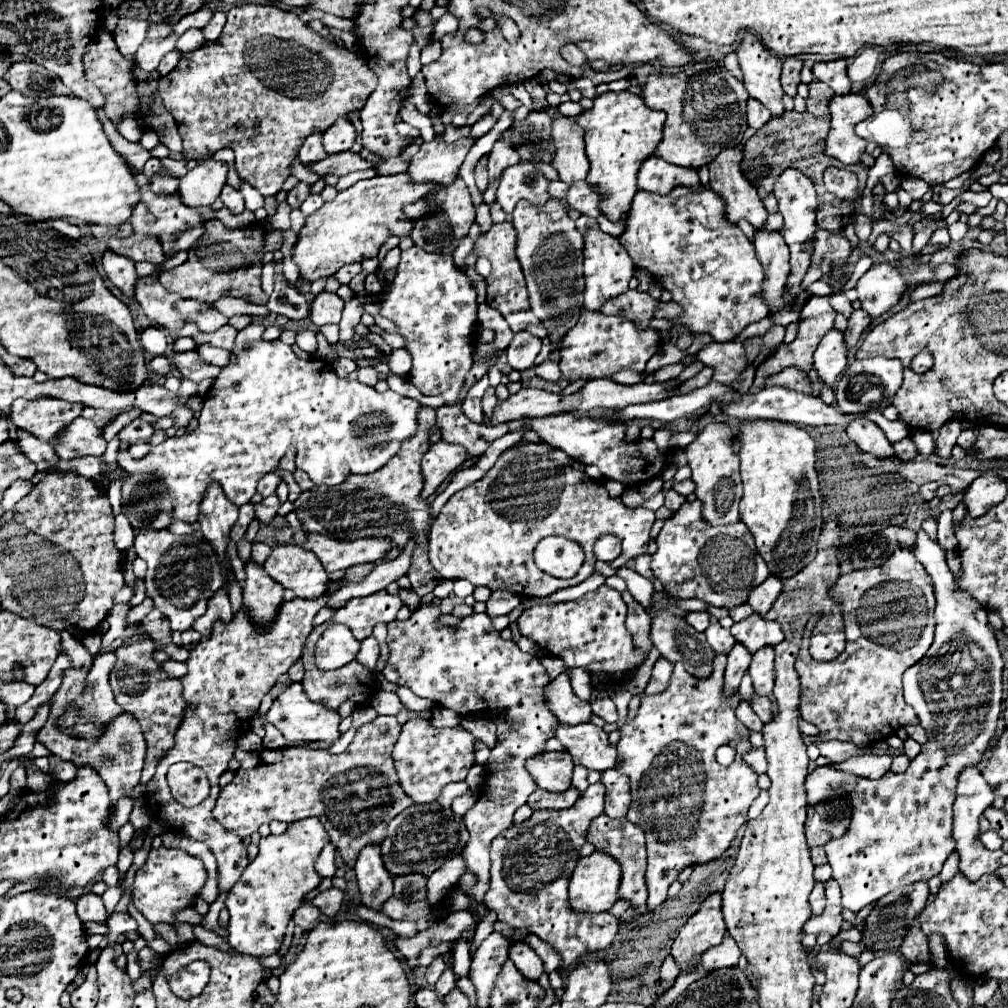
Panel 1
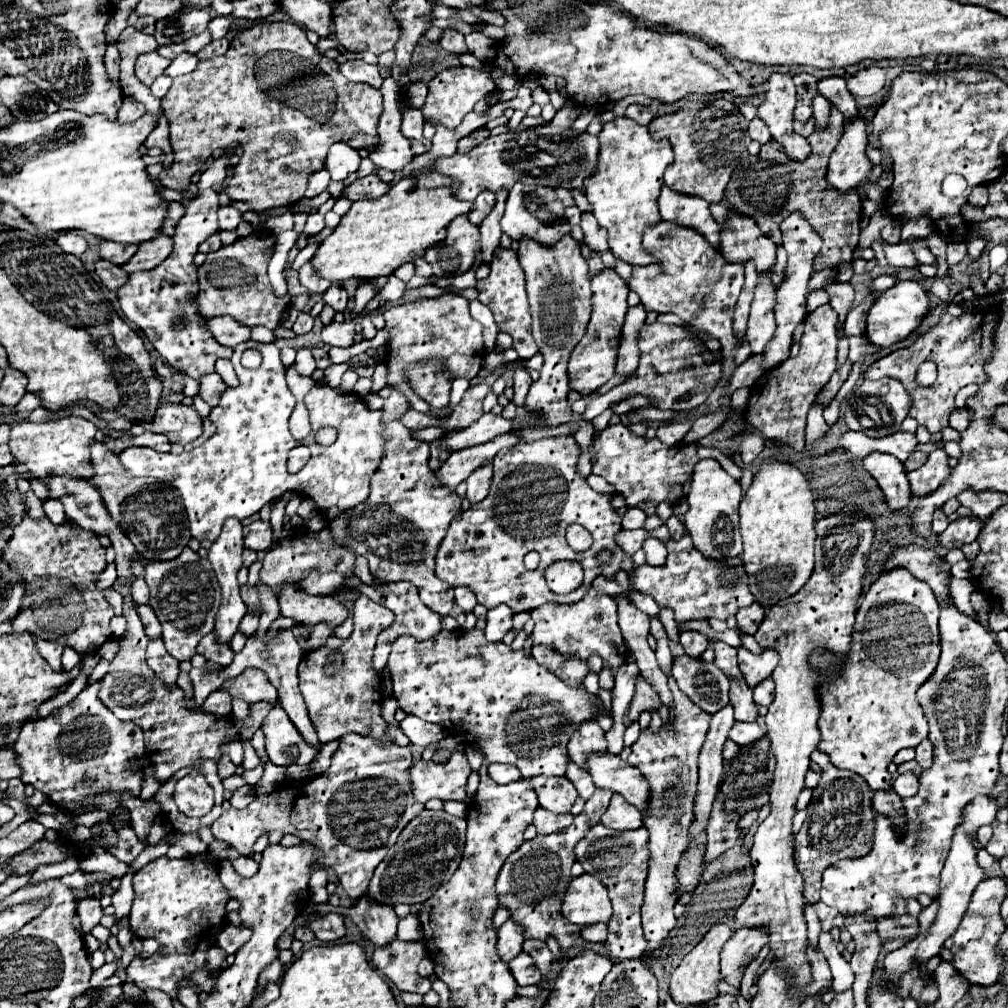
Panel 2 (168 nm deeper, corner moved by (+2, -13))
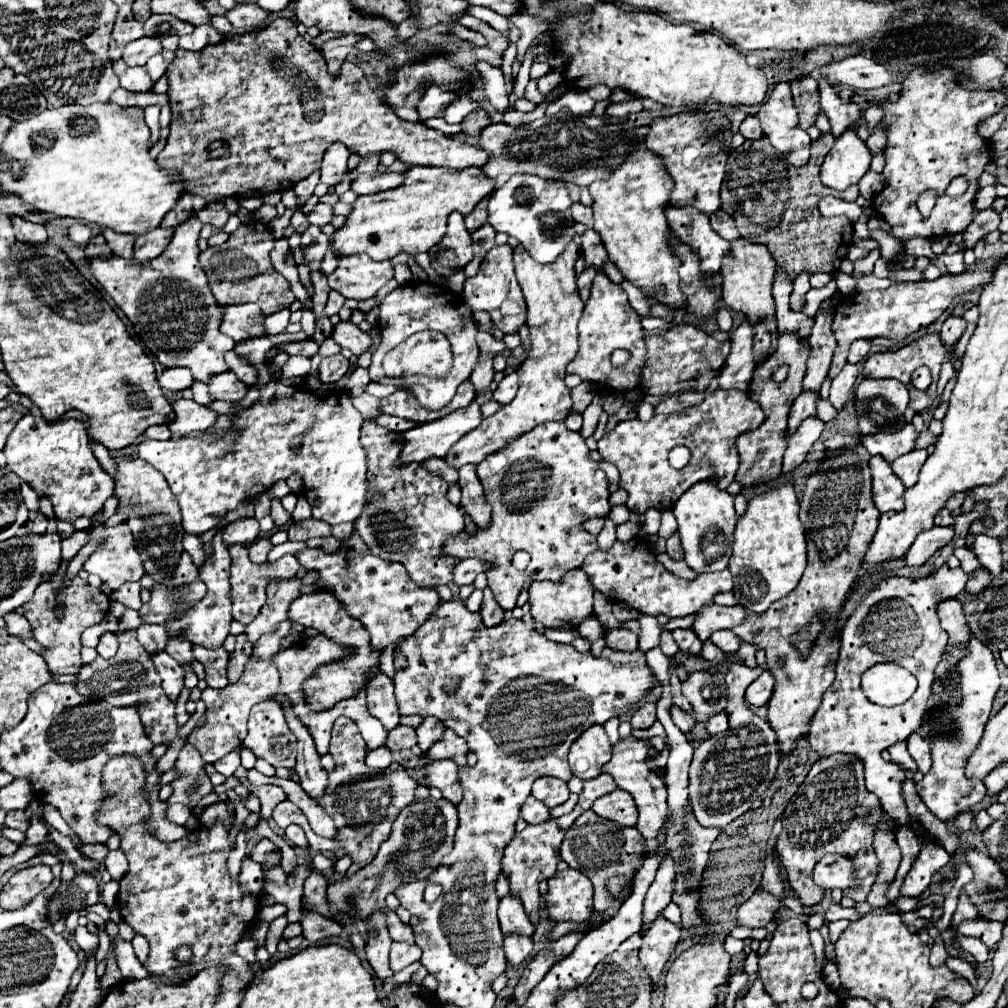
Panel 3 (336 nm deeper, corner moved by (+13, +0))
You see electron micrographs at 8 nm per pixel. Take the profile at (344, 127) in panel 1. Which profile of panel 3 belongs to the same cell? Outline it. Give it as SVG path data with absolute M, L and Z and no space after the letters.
M333 142L321 162L321 182L327 186L335 186L343 180L343 174L347 172L347 158L349 158L349 148L345 148L341 142Z

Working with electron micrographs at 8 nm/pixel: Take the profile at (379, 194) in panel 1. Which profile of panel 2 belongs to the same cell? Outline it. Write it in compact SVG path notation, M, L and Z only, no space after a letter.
M416 173L392 185L382 199L354 201L336 231L322 241L312 263L318 277L328 281L342 279L376 279L392 275L400 265L422 257L428 247L444 241L446 227L458 215L468 215L474 203L460 201L452 195L452 179L436 173Z

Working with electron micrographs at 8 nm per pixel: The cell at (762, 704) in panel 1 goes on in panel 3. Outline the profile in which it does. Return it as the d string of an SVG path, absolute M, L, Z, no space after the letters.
M709 640L703 642L703 650L701 650L699 656L705 658L705 660L709 660L709 662L715 662L715 664L721 664L725 660L725 654L717 646L713 646Z

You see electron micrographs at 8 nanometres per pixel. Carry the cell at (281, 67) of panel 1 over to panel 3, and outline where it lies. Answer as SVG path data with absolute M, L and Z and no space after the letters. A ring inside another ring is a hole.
M281 18L273 20L267 28L235 34L219 44L209 44L201 51L176 50L173 66L167 70L167 96L171 106L169 138L157 156L157 164L161 170L175 170L187 192L201 197L208 193L209 196L259 196L265 192L281 192L301 178L307 178L313 170L319 170L323 152L331 142L343 142L351 152L361 156L391 150L399 160L411 166L467 168L483 166L487 162L485 150L477 150L477 146L451 140L443 132L431 130L421 122L413 124L401 120L383 104L379 94L369 88L365 74L357 64L345 61L340 74L331 76L321 52L315 48L309 50L295 26L285 30L285 26L277 26L277 22L281 22ZM319 96L325 98L325 110L321 110L321 114L309 114L309 108L317 108ZM215 140L231 144L231 153L226 157L209 158L207 148Z

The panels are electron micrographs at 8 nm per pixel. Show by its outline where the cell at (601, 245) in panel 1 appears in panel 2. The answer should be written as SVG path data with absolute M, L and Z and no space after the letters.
M604 269L598 277L592 279L592 319L588 323L586 335L582 341L576 345L570 357L570 387L578 391L580 395L590 395L598 387L602 387L608 379L614 375L616 367L616 357L618 357L618 345L620 345L620 335L622 335L622 325L624 317L628 311L628 285L620 279L620 275L612 269Z

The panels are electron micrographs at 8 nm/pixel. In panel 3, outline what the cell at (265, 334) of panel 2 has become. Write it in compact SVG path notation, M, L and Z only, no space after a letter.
M279 310L277 314L271 314L271 316L265 316L265 332L267 334L279 334L287 328L289 324L289 310Z

